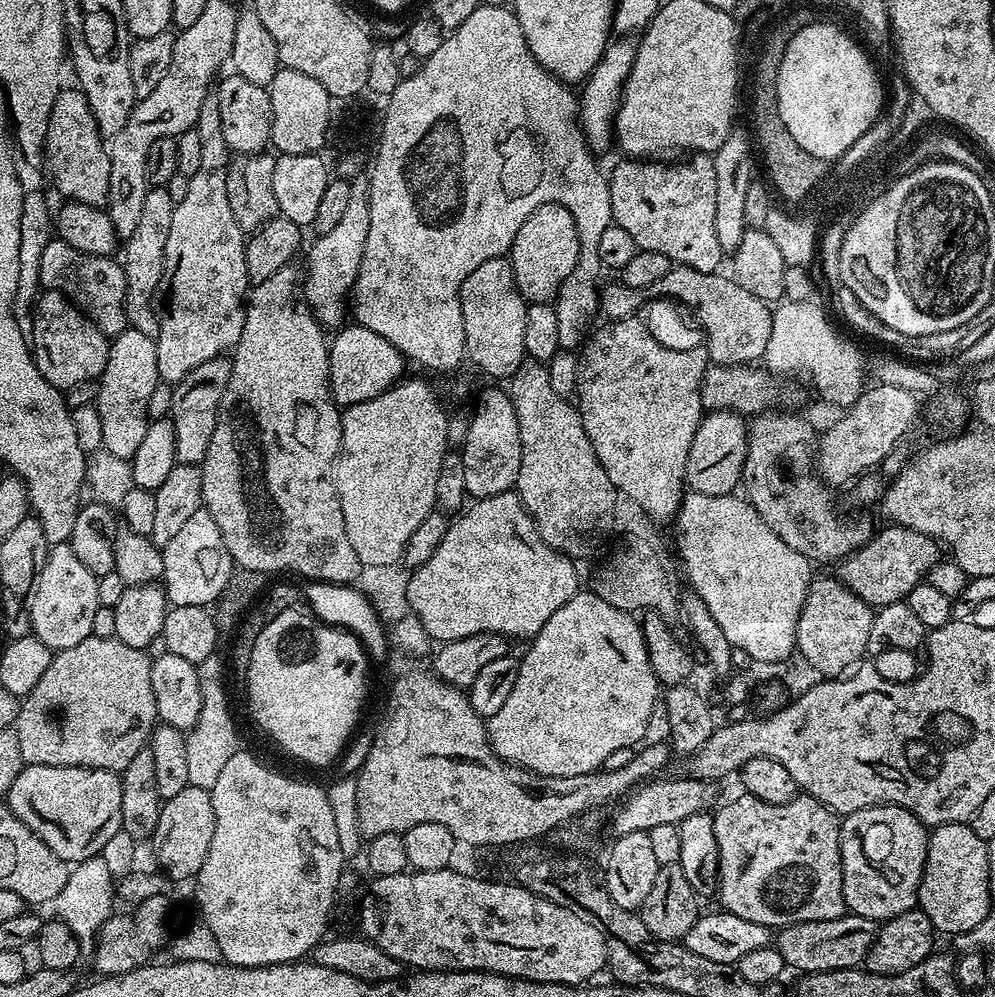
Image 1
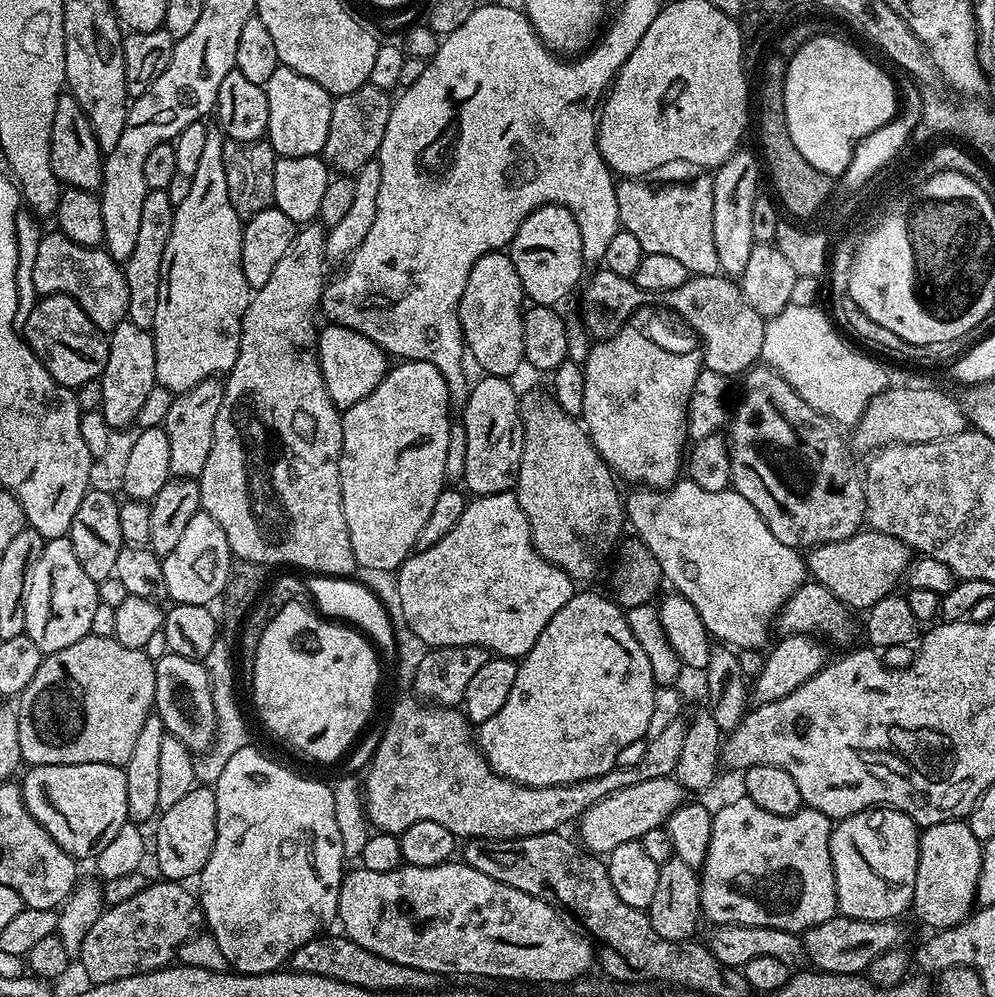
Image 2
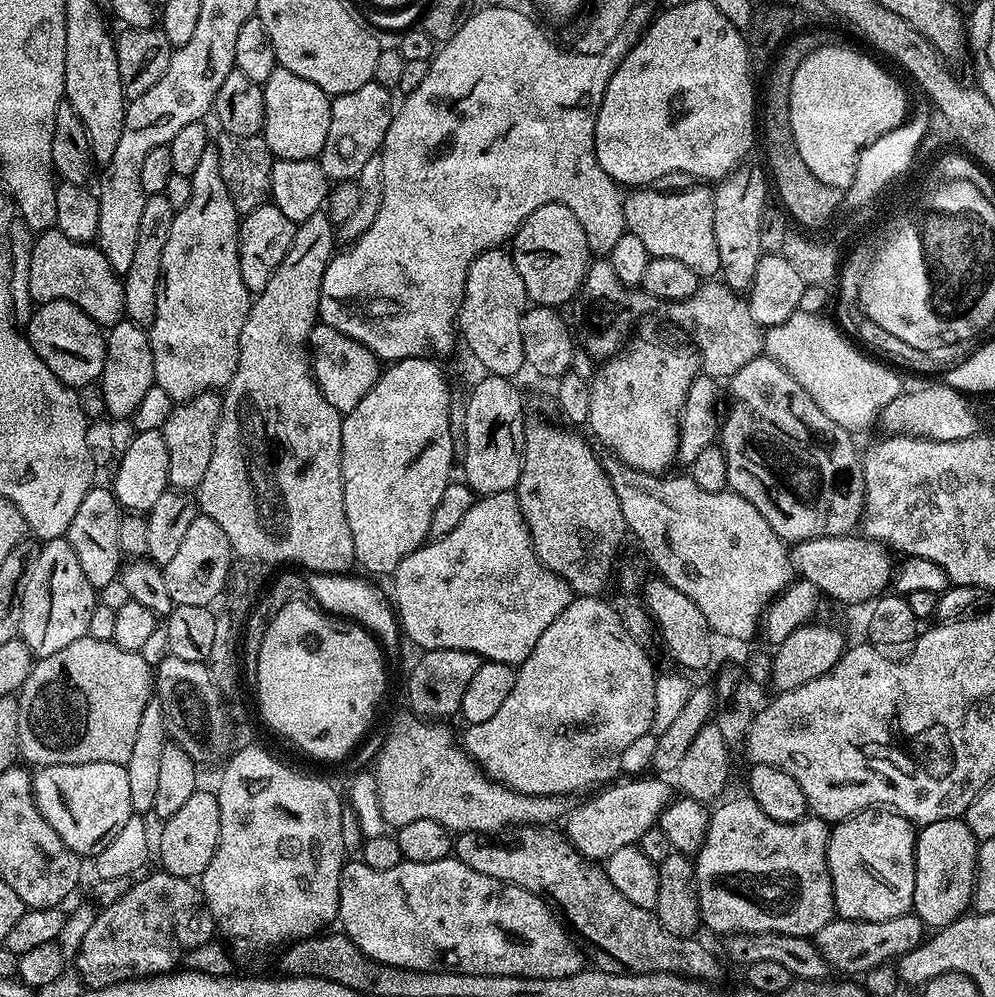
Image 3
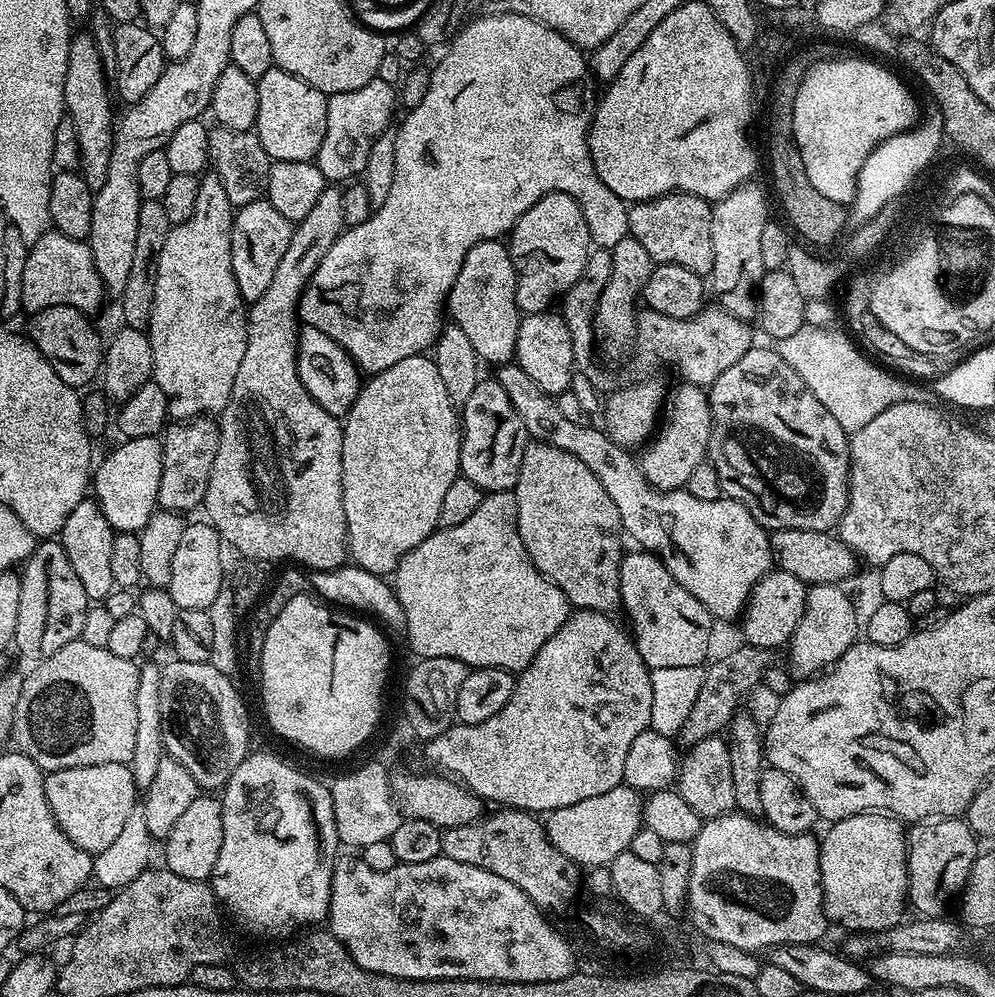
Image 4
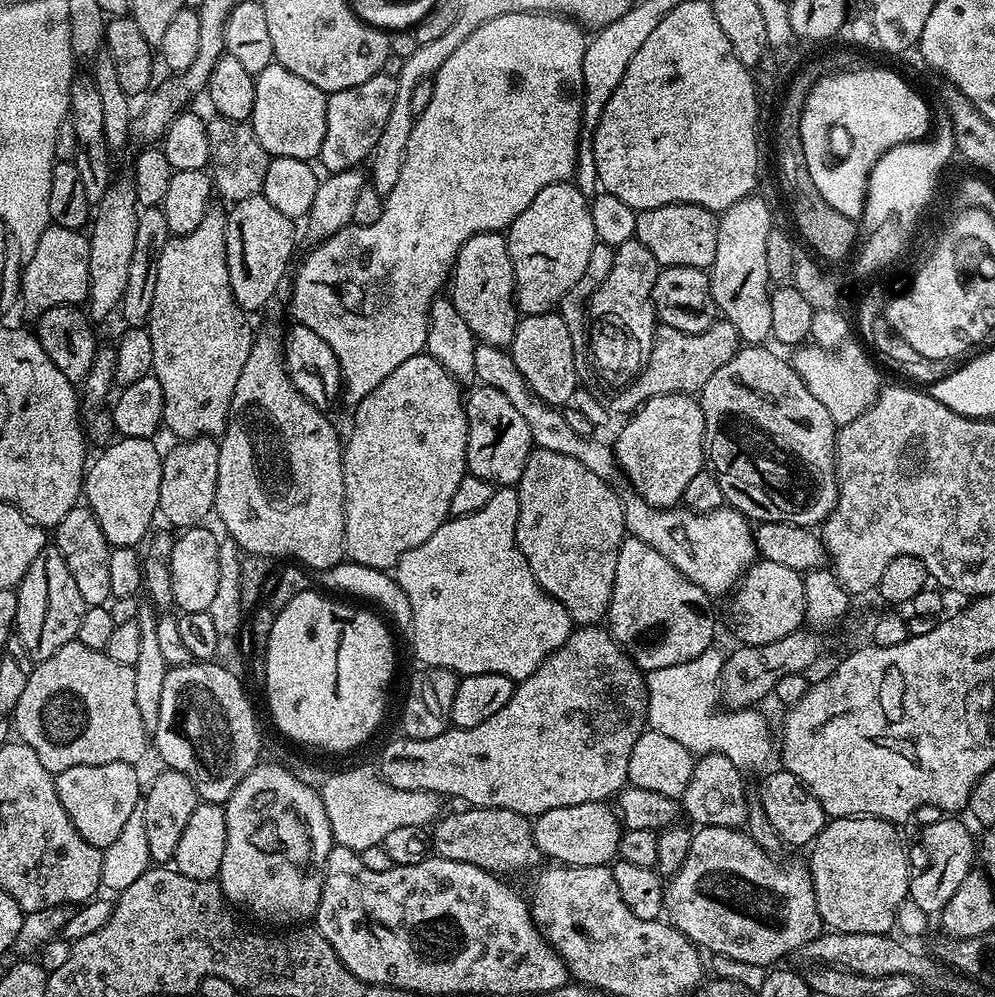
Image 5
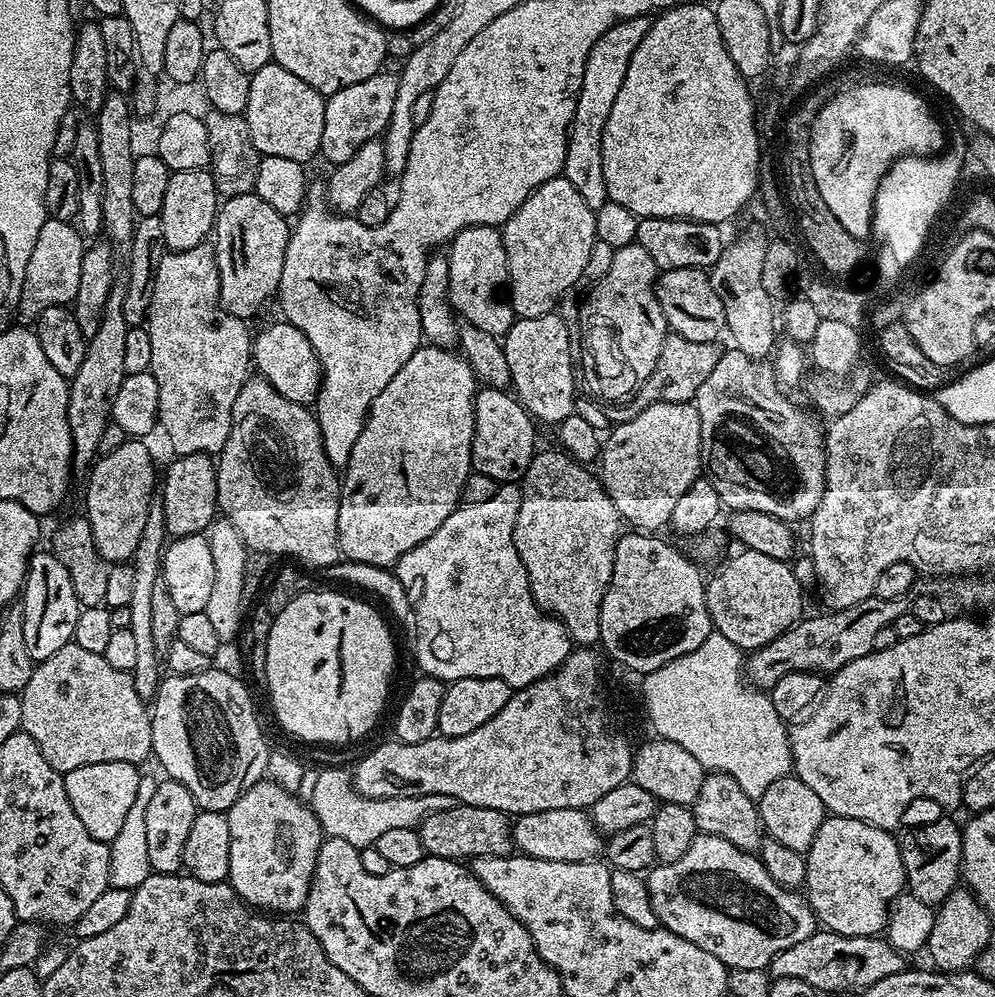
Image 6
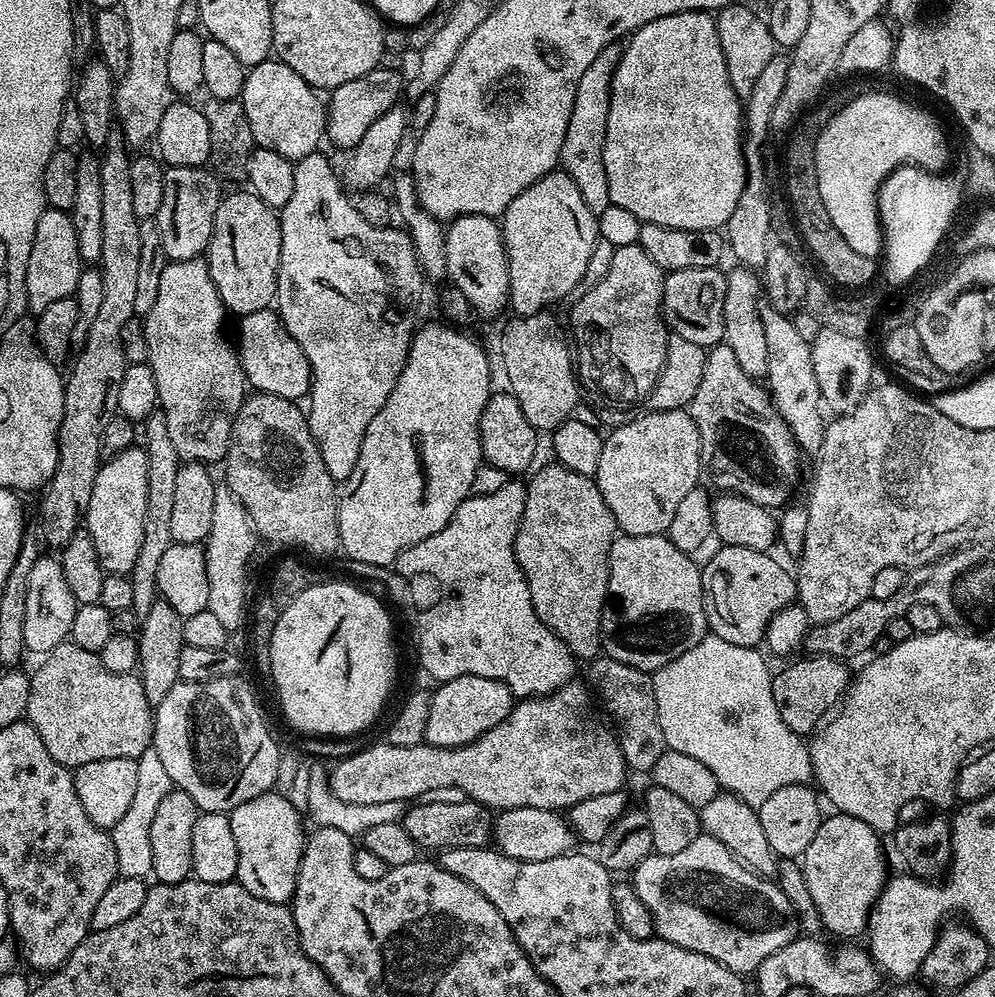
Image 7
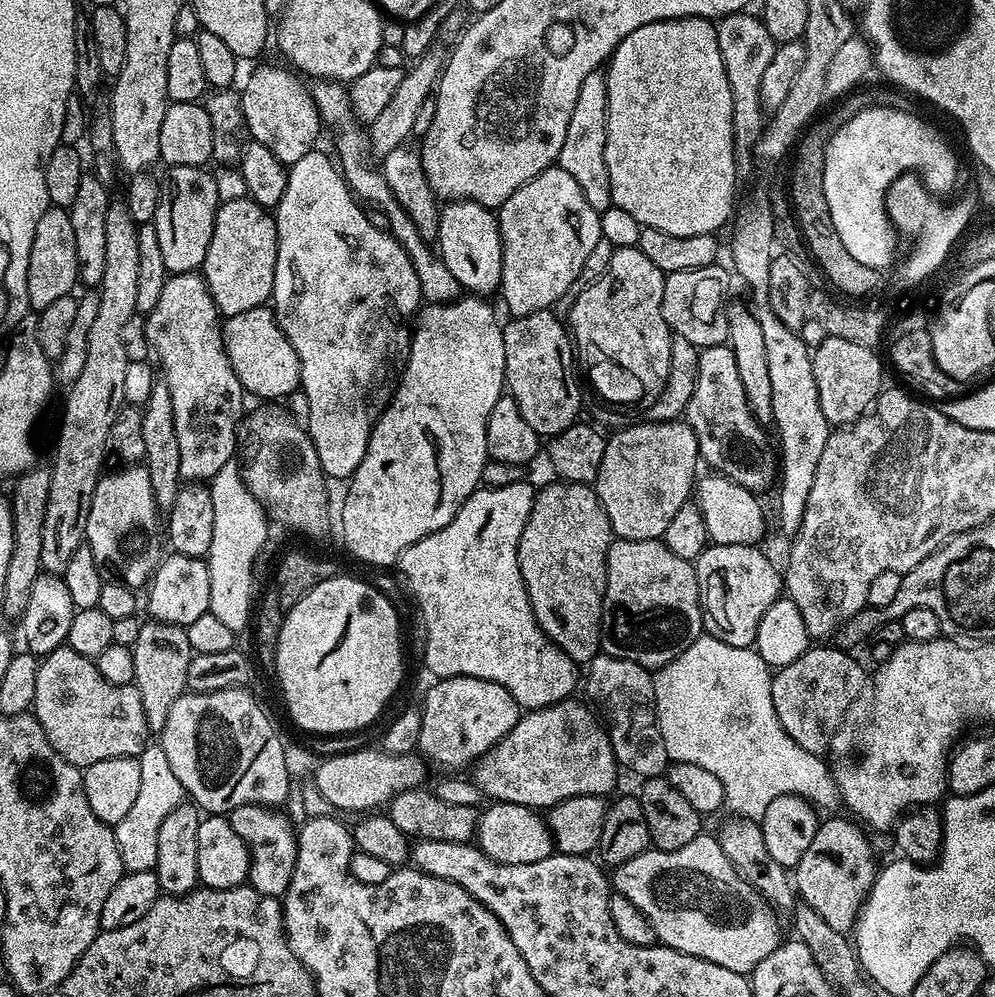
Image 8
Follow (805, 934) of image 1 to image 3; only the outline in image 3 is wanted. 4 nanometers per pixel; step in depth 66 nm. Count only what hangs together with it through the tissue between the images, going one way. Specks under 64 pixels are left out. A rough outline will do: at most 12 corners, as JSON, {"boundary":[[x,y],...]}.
{"boundary":[[914,912],[834,918],[816,932],[833,969],[856,978],[922,944]]}

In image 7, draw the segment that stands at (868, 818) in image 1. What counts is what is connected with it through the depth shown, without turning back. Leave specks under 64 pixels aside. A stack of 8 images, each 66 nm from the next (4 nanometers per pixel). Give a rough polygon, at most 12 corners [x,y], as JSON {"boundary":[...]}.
{"boundary":[[825,815],[802,867],[821,925],[865,935],[890,879],[862,818]]}

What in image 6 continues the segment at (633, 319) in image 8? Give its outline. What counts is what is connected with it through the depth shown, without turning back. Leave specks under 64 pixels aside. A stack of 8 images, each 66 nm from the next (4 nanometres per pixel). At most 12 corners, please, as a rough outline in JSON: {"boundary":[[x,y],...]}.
{"boundary":[[616,249],[580,304],[604,396],[650,378],[670,329],[658,269]]}

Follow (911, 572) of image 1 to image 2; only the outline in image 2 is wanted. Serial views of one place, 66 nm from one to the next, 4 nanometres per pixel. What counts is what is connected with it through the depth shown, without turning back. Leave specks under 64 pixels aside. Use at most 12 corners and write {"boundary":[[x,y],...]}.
{"boundary":[[871,530],[817,544],[806,572],[849,609],[872,608],[910,549]]}

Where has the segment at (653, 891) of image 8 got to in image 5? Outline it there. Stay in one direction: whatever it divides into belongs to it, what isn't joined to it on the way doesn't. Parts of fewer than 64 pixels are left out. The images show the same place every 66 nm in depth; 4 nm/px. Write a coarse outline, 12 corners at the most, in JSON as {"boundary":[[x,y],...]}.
{"boundary":[[697,827],[663,885],[705,953],[772,966],[822,934],[807,863]]}

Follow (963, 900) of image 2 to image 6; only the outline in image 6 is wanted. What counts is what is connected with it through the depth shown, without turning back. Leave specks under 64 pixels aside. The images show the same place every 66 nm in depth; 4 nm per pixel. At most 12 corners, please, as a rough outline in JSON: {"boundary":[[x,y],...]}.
{"boundary":[[961,825],[899,837],[911,895],[939,906],[962,880]]}

